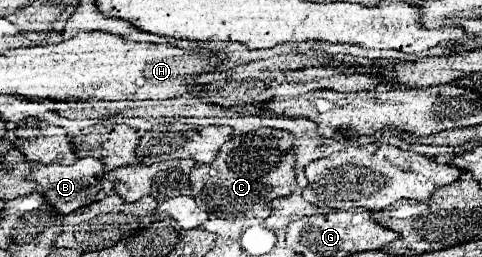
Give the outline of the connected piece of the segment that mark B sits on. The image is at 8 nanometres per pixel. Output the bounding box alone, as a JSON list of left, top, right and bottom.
[28,158,112,216]

